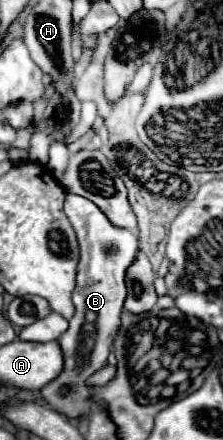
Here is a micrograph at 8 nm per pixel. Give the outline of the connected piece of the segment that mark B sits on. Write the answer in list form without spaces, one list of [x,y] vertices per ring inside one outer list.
[[[69,194],[65,198],[65,214],[73,224],[79,240],[79,266],[73,290],[75,316],[69,320],[69,330],[59,338],[59,346],[63,350],[65,366],[63,372],[41,388],[41,394],[49,406],[53,406],[59,414],[69,420],[81,420],[89,416],[95,386],[87,384],[89,376],[107,366],[107,358],[111,346],[121,328],[121,312],[127,298],[125,276],[127,268],[135,262],[137,252],[141,248],[139,238],[127,230],[115,226],[91,200]]]

